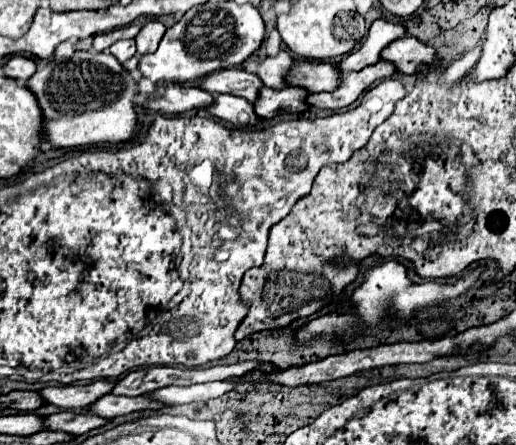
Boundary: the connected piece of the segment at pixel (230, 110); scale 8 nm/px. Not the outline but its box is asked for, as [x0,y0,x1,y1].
[206,94,258,126]

